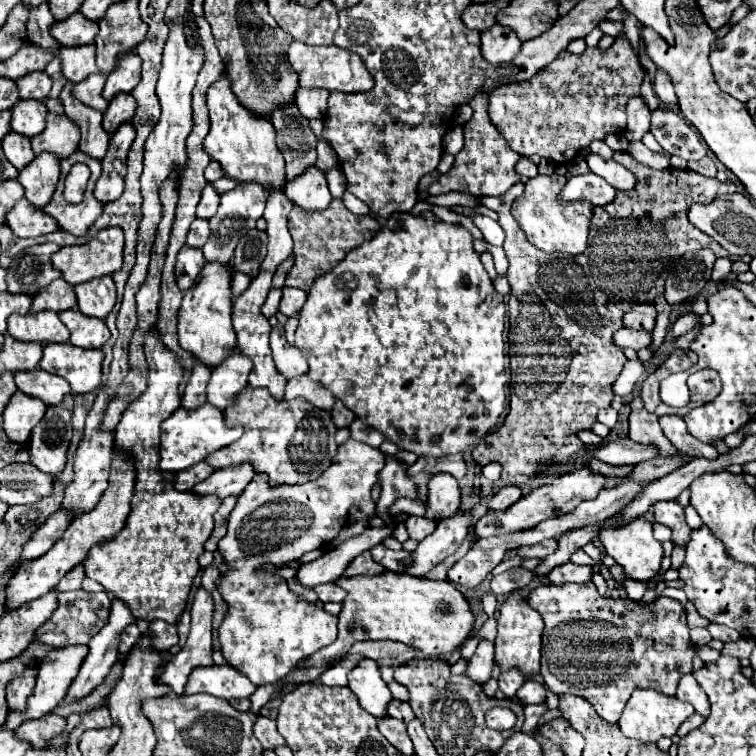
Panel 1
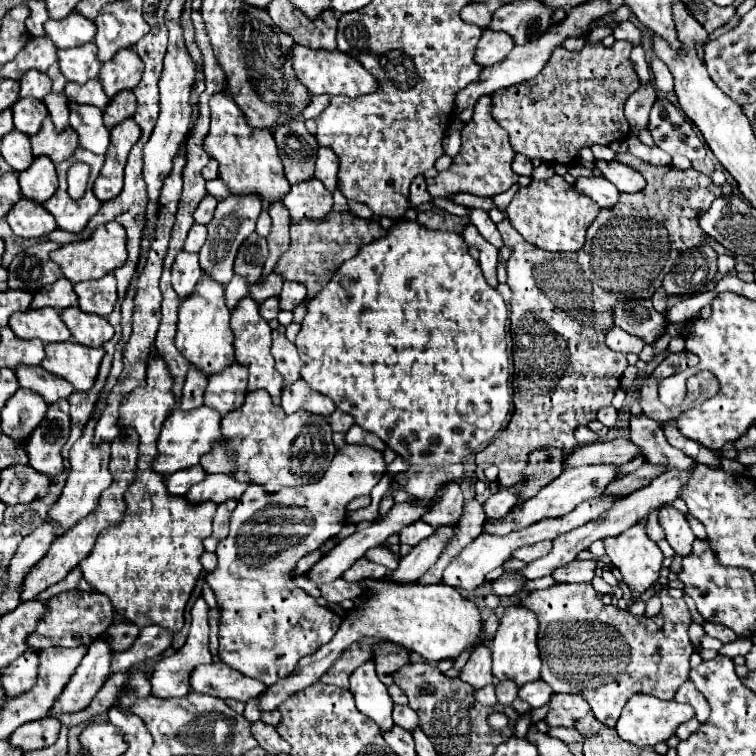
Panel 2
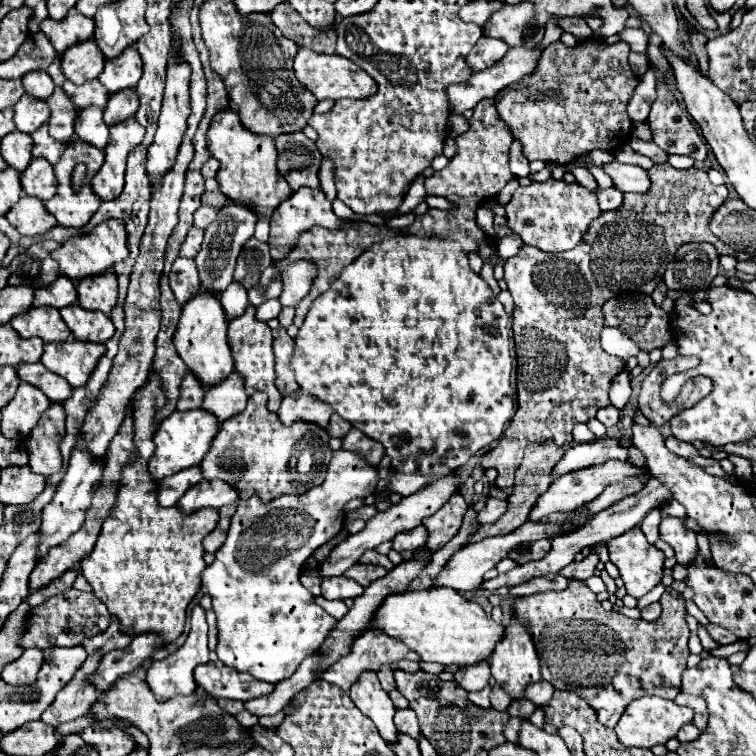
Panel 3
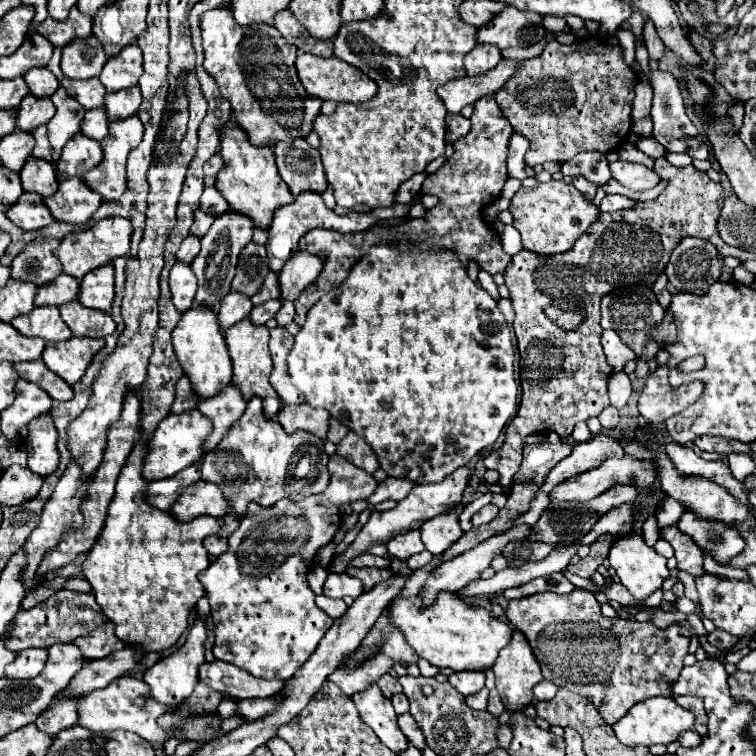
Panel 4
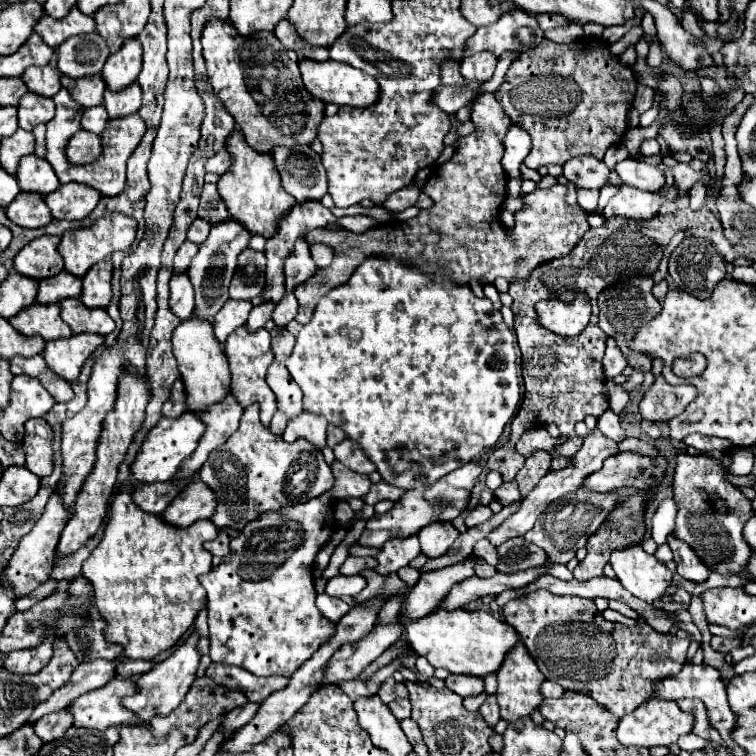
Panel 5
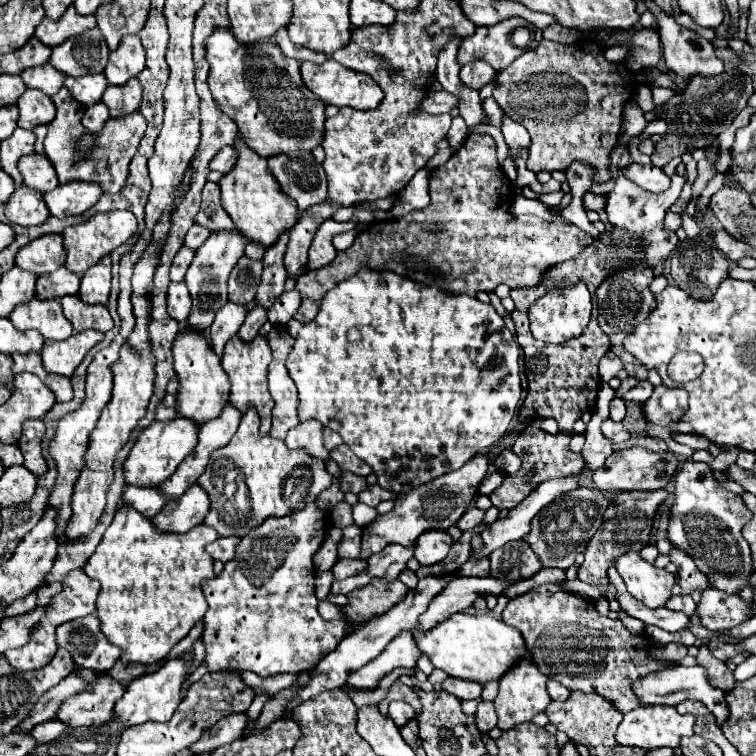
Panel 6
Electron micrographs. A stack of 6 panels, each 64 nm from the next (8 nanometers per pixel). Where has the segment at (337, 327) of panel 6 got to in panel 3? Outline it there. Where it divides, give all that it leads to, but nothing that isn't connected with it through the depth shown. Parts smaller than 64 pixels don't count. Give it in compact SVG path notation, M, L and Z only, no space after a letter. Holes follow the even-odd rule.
M394 236L394 240L382 240L362 252L348 268L344 268L342 276L330 286L328 292L316 298L294 338L294 354L292 354L292 372L302 390L306 390L312 398L326 402L332 410L348 420L354 428L364 432L368 438L380 442L384 446L386 456L390 456L390 468L396 472L422 472L424 476L432 476L438 480L448 472L464 466L478 450L496 442L506 424L512 420L516 412L514 396L516 390L512 386L513 358L510 355L510 317L506 316L504 306L496 300L488 284L474 274L468 266L466 254L460 250L458 242L438 240L438 238L418 238L418 236Z

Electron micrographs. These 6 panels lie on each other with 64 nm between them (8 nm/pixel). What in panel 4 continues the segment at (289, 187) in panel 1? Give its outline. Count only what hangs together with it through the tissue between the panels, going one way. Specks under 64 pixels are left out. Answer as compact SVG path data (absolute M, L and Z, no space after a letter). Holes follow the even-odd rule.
M302 192L300 196L296 196L296 200L280 210L276 210L274 214L274 220L272 220L272 226L270 226L270 240L266 242L266 250L268 250L268 266L272 272L280 274L282 272L282 266L284 262L296 252L298 248L298 240L312 228L330 228L330 230L338 230L338 232L364 232L368 228L372 228L378 219L391 219L391 218L405 218L410 208L417 203L420 203L421 194L418 194L414 202L411 204L394 204L387 208L376 208L368 213L360 213L355 211L349 211L345 215L337 215L336 212L328 210L324 206L324 200L320 194L316 192Z

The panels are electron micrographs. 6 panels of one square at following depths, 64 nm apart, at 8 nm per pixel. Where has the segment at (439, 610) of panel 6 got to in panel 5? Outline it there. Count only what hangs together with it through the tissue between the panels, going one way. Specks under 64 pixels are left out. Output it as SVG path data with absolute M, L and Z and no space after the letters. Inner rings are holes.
M546 562L540 568L528 568L524 572L518 574L494 574L492 578L478 578L478 576L470 576L468 580L456 584L448 596L444 596L440 600L440 604L444 604L444 608L464 608L468 602L478 600L478 598L486 598L486 596L498 596L504 590L512 590L512 588L522 588L526 584L530 584L536 574L546 572L550 568L550 562Z

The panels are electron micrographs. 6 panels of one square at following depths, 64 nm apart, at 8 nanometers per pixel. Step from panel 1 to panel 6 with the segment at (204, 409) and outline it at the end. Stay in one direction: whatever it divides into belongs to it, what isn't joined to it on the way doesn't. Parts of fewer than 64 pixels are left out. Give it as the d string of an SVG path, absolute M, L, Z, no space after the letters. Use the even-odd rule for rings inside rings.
M174 418L172 422L152 422L148 428L142 428L128 458L122 464L126 484L148 488L168 480L178 464L194 450L198 442L198 430L200 428L186 418Z

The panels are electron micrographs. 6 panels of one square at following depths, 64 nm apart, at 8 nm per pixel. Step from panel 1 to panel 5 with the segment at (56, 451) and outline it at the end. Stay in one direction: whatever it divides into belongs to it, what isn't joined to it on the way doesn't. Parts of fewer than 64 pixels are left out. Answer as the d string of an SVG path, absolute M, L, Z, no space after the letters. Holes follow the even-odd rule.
M32 418L24 428L26 468L40 478L48 476L52 472L52 428L44 418Z

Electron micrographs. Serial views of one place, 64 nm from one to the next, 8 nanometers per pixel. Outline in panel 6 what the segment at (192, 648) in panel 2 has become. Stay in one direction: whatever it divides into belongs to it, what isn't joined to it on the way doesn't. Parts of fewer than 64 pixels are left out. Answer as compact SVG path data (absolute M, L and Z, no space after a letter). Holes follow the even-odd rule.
M192 650L186 652L186 656L182 660L170 660L160 670L132 680L126 686L126 694L116 702L116 720L112 720L112 724L106 724L106 726L112 732L122 732L128 726L142 724L147 721L168 722L168 718L172 718L172 714L176 712L176 708L180 704L180 688L188 678L186 676L186 662L188 660L192 660Z

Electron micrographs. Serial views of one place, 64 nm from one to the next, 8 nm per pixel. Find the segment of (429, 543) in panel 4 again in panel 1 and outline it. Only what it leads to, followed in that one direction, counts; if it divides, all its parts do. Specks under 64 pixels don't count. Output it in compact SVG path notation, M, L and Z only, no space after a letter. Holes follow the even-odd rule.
M438 474L428 484L428 510L424 518L444 520L460 508L460 486L450 474Z

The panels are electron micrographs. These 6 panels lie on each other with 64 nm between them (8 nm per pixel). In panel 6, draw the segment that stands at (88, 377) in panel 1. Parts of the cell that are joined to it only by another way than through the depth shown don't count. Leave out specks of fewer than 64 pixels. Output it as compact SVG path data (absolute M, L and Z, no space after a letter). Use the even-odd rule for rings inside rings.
M84 330L84 332L78 332L78 334L70 336L70 338L66 338L66 340L60 340L60 342L46 340L46 344L44 344L42 352L40 352L46 372L70 378L74 374L76 366L86 356L86 352L92 346L96 346L102 338L104 338L102 332Z

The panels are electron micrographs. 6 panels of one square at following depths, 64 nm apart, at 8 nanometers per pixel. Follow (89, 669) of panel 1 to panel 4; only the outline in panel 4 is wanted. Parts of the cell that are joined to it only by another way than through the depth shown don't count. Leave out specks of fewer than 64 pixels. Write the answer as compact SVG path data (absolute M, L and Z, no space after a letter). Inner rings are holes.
M64 700L60 706L50 708L42 712L36 718L36 726L42 728L42 732L48 732L48 736L56 736L60 730L70 728L78 722L78 712L76 712L76 700Z

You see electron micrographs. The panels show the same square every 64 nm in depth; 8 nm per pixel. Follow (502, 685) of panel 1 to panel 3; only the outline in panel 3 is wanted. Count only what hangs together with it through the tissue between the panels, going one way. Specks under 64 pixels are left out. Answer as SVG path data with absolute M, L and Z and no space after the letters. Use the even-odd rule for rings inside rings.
M494 686L494 688L492 688L492 694L490 694L490 704L492 704L494 710L500 710L500 712L506 710L508 704L510 704L510 696L508 696L508 692L506 692L504 688Z

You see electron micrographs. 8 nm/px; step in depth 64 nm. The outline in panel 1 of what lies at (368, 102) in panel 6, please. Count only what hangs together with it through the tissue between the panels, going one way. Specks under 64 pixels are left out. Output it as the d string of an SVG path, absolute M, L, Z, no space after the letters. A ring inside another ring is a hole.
M292 42L288 50L288 60L298 74L302 88L324 88L328 92L336 90L336 92L354 94L354 92L368 92L372 90L372 84L374 84L360 56L344 48L338 48L334 44L332 46L308 46L300 42Z

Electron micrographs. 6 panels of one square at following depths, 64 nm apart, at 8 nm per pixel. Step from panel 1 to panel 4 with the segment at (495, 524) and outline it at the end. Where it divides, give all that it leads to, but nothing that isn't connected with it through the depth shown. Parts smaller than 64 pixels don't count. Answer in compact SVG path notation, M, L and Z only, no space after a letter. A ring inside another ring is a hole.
M624 454L622 458L608 458L604 460L604 464L600 468L588 470L580 476L574 476L572 480L566 480L564 484L558 484L554 488L554 492L550 494L552 498L552 508L558 508L562 502L586 502L592 500L596 496L600 496L602 492L606 492L608 488L616 486L616 484L634 484L638 490L646 490L656 482L656 464L652 464L652 460L638 460L630 454Z

